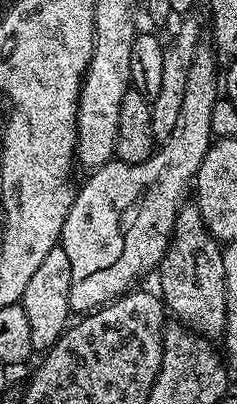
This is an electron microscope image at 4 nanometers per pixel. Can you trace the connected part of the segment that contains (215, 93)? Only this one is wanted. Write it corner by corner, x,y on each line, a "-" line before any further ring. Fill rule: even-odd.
200,45
195,50
193,65
189,67
189,78
185,81
185,101
181,105
181,117
177,117
173,133
162,140
158,150
143,163
112,161
96,167
88,174
91,176
84,181
83,188
80,186
76,190
61,236
61,246
65,249
65,257
69,257
71,270
69,305
72,312
90,313
119,298
134,284
131,283
134,279
141,278
146,271
154,272
165,257
171,243
175,218
179,208
185,203
183,194
192,190
197,169
201,169
201,161
205,161
205,153
213,142
213,105
221,98
221,67
215,62
217,56
210,46

